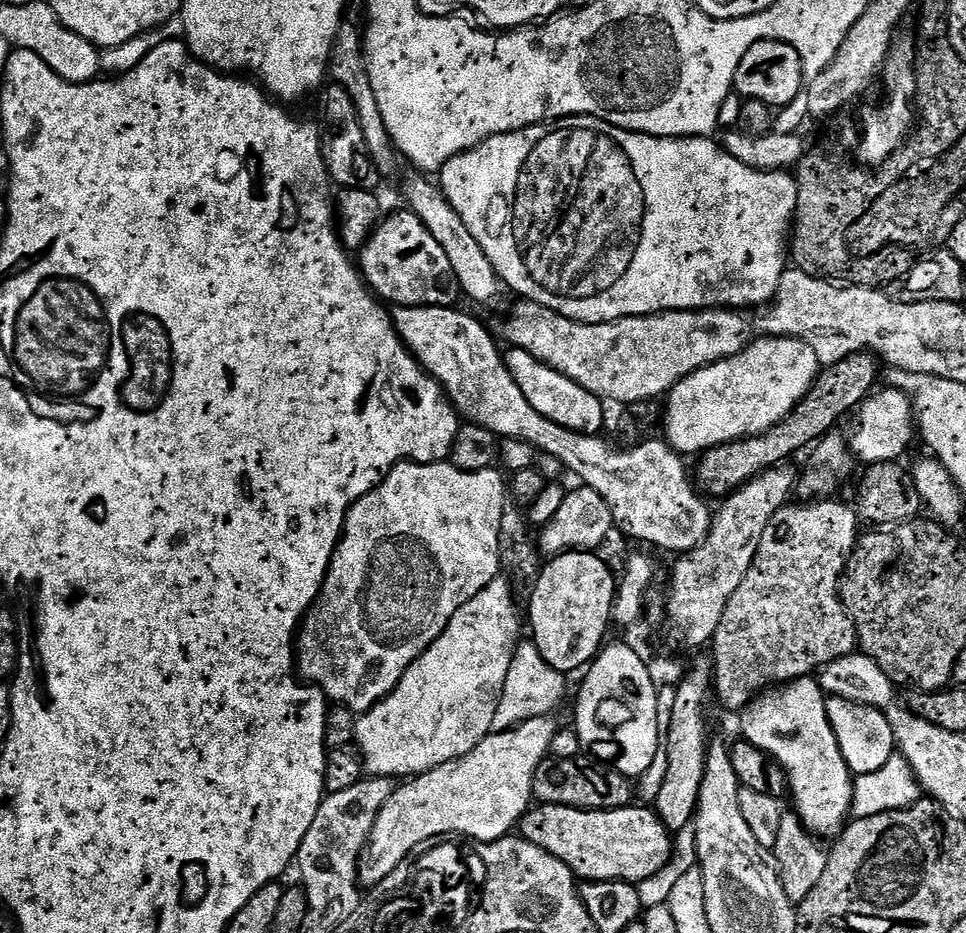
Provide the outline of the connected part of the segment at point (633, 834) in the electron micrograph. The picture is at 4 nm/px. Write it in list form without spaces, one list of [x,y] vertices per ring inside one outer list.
[[[540,804],[525,812],[518,832],[536,847],[533,849],[561,860],[581,881],[627,880],[639,885],[640,880],[658,875],[667,866],[672,856],[673,837],[651,807],[636,807],[588,812],[584,808]]]

